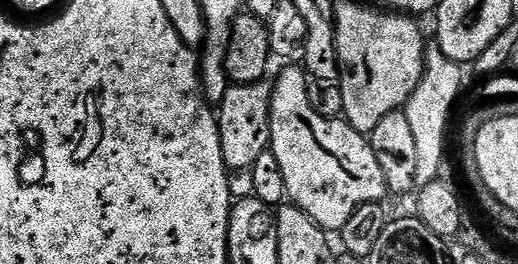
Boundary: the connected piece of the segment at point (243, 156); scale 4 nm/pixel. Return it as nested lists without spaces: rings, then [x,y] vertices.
[[[270,81],[253,84],[228,85],[225,96],[217,103],[221,152],[228,171],[250,171],[257,156],[268,153],[271,145],[271,87]]]

